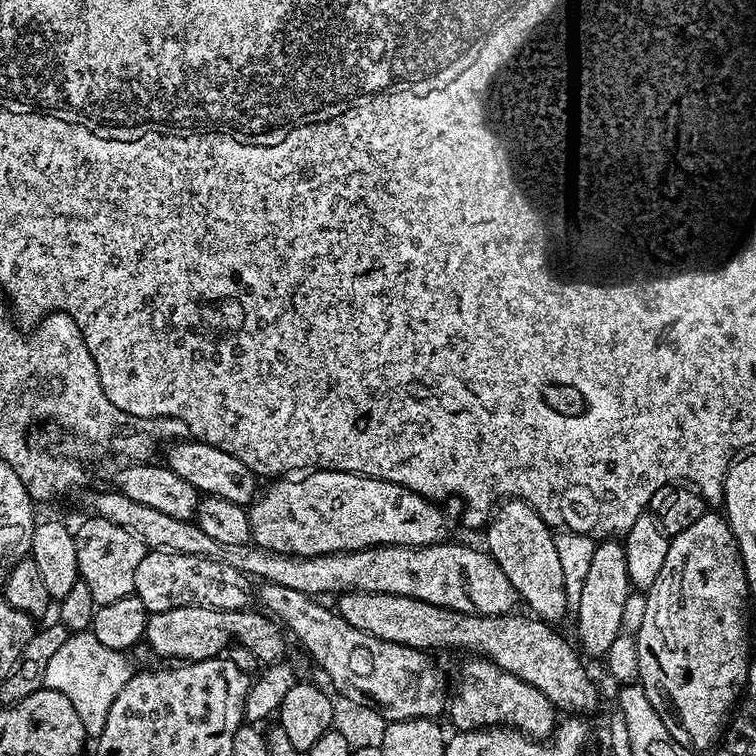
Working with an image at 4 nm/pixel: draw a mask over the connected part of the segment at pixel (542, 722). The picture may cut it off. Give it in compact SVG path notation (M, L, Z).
M468 658L461 666L460 685L451 693L446 716L452 719L456 730L503 726L514 728L529 738L551 737L558 727L558 711L545 694L485 658Z

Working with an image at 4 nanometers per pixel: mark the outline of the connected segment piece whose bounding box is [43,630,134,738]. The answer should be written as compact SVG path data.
M89 630L69 634L47 663L43 687L63 694L70 701L70 706L74 706L82 722L85 737L95 737L98 730L106 726L106 717L110 715L110 706L114 706L114 698L118 698L122 686L126 686L134 675L134 667L126 657L123 651L104 646Z

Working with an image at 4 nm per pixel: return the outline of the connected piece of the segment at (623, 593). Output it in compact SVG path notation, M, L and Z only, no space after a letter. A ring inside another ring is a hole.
M604 538L597 543L594 558L590 558L590 570L586 573L586 582L582 582L582 594L575 601L576 636L578 648L585 657L604 658L622 633L622 610L625 609L627 596L630 593L626 554L624 545L619 539Z

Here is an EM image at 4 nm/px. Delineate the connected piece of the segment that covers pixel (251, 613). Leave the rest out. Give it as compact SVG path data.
M194 606L151 613L146 620L144 640L158 656L191 661L210 660L235 642L239 647L250 650L257 663L267 666L279 663L285 657L286 640L283 635L283 629L271 617L256 610L218 611L216 608Z

